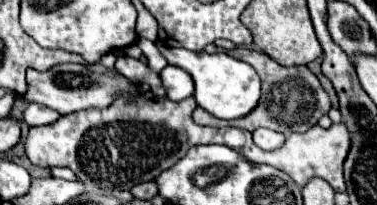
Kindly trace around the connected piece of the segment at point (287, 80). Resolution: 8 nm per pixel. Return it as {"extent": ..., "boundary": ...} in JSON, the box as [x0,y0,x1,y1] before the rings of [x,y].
{"extent":[193,47,331,135],"boundary":[[[237,47],[237,49],[229,51],[229,53],[231,53],[231,57],[249,63],[257,71],[257,75],[261,77],[261,99],[259,99],[257,107],[247,117],[233,119],[233,121],[221,121],[221,119],[209,115],[205,109],[197,107],[193,111],[193,121],[197,125],[239,127],[239,129],[247,129],[247,131],[255,131],[259,127],[267,127],[267,129],[279,131],[283,135],[289,135],[289,133],[305,133],[307,129],[317,125],[317,121],[323,115],[327,115],[327,111],[331,109],[329,95],[325,93],[325,89],[321,87],[319,79],[315,77],[315,73],[311,73],[309,67],[283,67],[283,65],[275,63],[271,57],[267,57],[265,53],[243,49],[243,47]]]}

